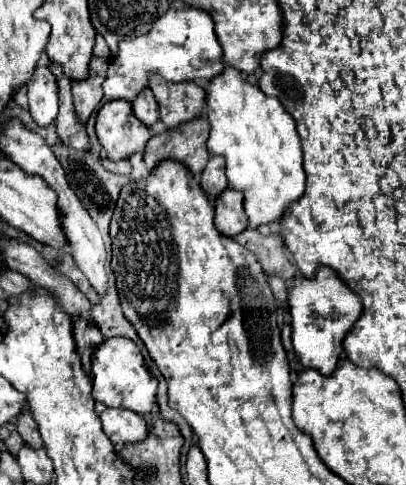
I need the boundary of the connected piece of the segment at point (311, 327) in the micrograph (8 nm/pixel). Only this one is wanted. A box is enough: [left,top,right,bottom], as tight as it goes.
[289,268,361,376]

